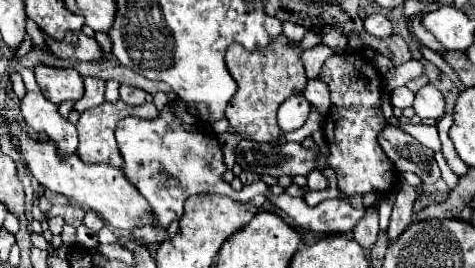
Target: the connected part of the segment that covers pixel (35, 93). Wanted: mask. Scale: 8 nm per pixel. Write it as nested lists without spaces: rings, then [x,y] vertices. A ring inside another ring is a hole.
[[[22,69],[20,75],[26,85],[26,95],[20,99],[20,113],[26,127],[36,133],[44,133],[48,141],[56,145],[58,153],[74,153],[78,147],[76,127],[58,113],[56,103],[46,101],[30,69]]]

